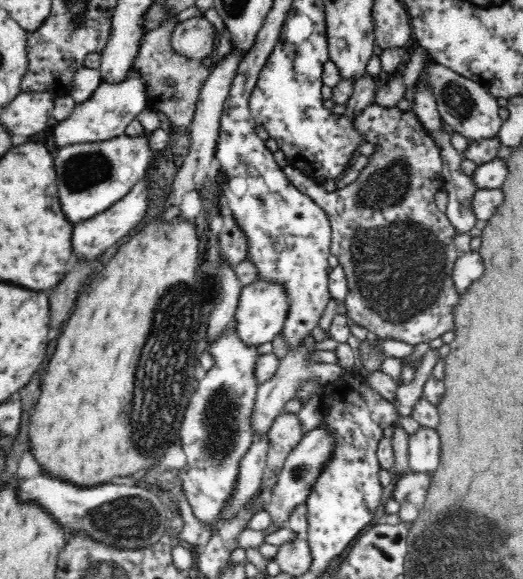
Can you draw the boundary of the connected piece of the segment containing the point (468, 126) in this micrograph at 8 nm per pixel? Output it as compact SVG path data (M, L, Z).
M438 63L427 70L426 80L436 94L442 120L453 130L453 133L458 133L469 142L485 142L498 138L504 122L497 113L500 106L497 104L496 97L477 84L477 81L456 74Z

